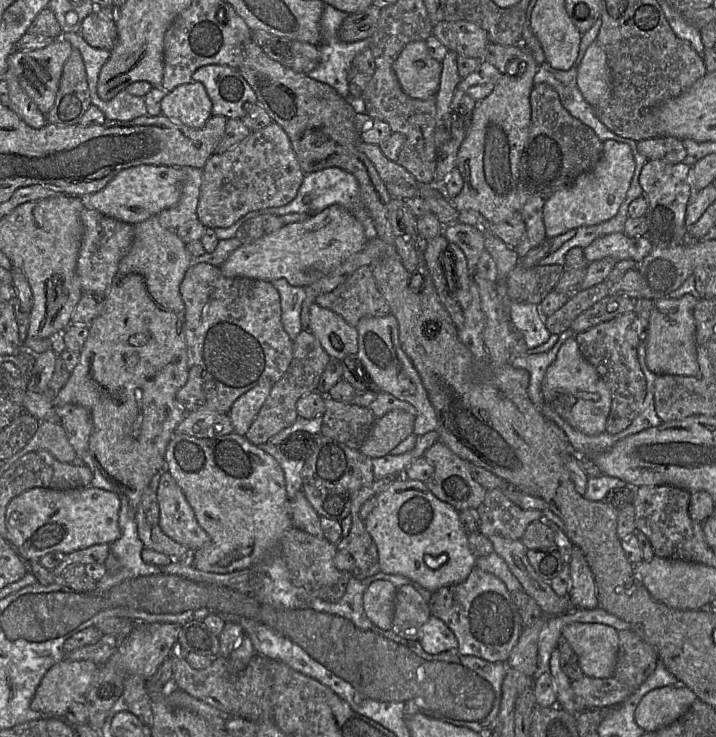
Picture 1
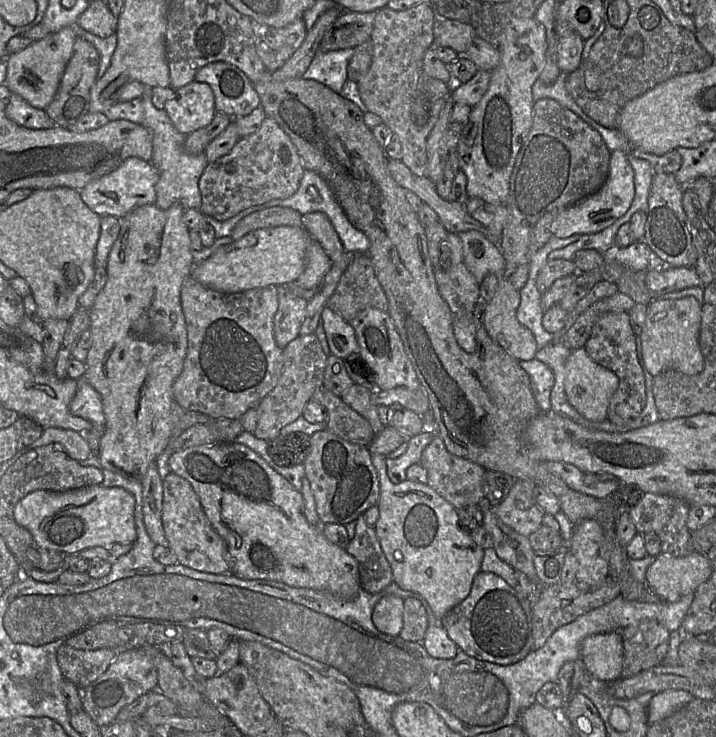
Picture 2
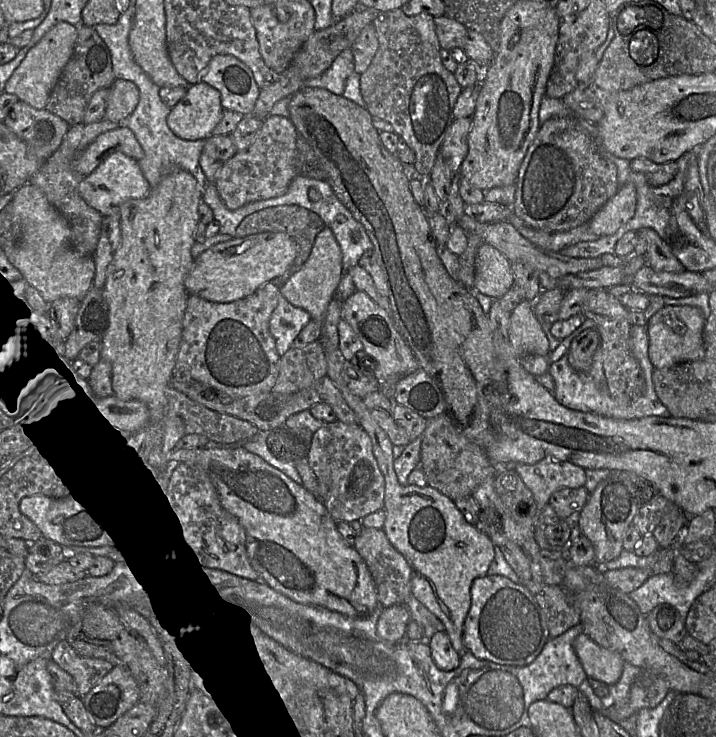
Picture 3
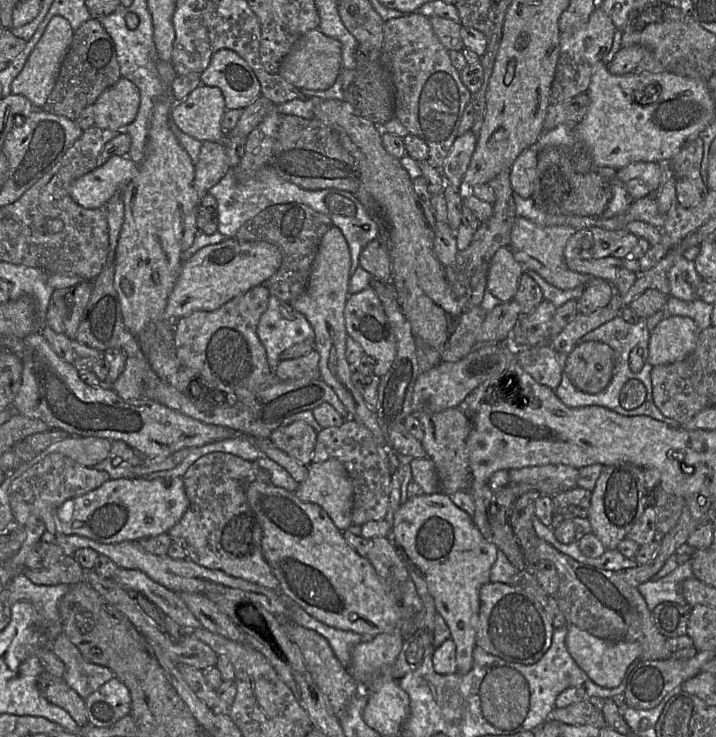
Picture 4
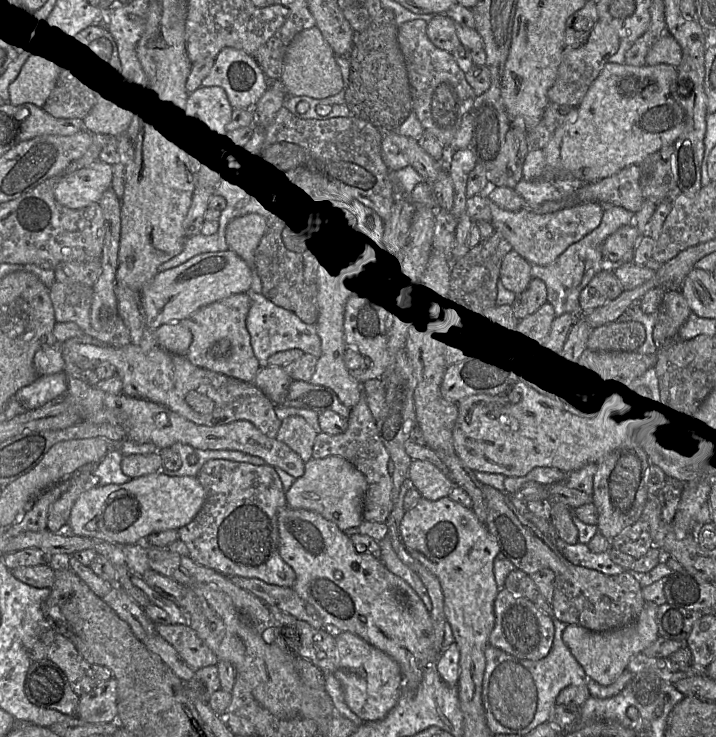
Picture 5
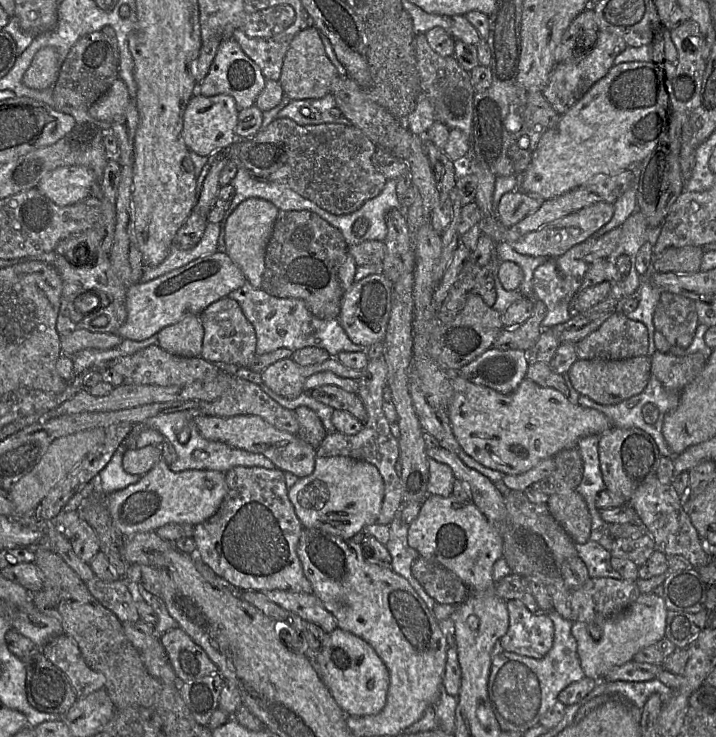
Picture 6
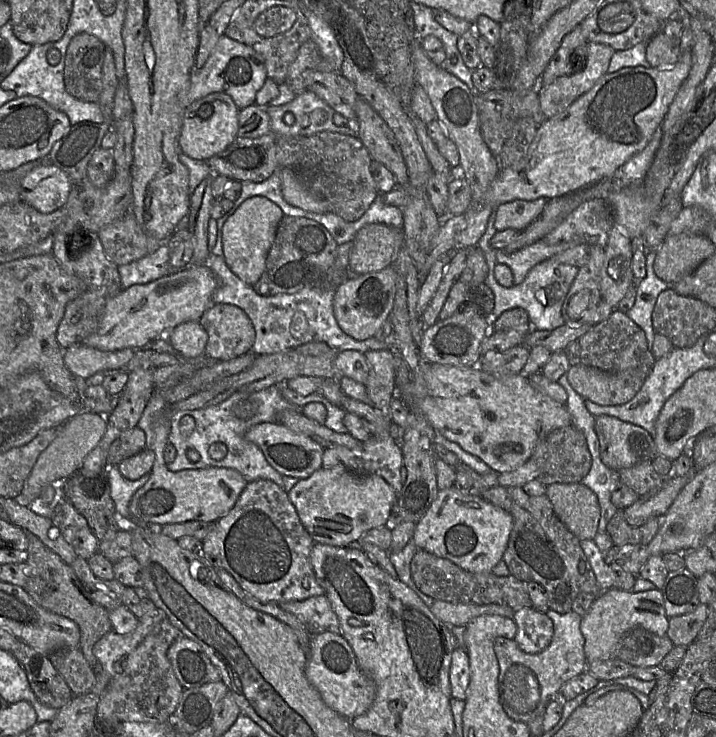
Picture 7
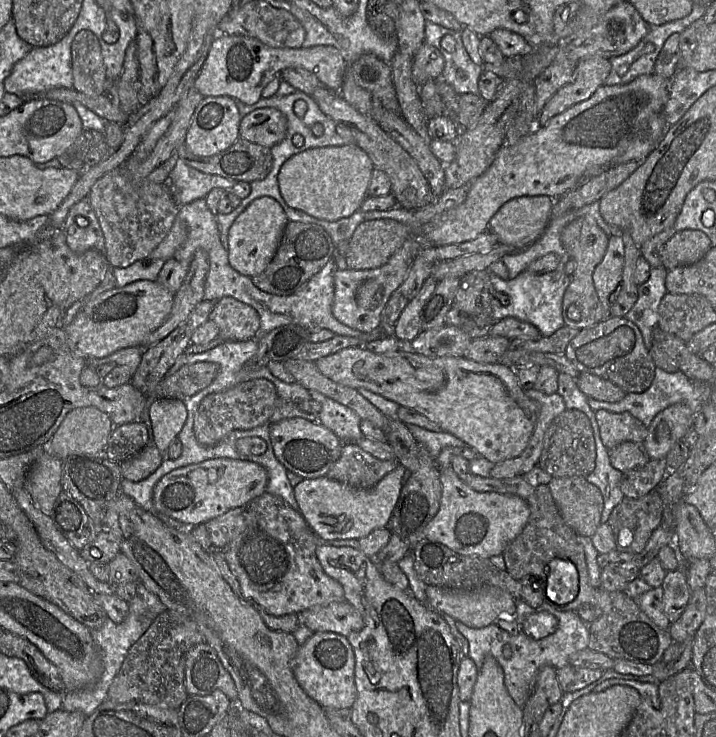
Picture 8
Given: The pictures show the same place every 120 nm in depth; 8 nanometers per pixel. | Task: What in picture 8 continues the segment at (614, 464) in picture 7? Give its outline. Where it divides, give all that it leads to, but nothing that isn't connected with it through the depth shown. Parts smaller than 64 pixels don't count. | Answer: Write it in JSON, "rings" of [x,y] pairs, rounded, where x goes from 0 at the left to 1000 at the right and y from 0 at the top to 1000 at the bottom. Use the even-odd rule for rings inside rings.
{"rings":[[[832,558],[832,570],[842,602],[849,611],[873,598],[898,601],[905,581],[880,559]]]}

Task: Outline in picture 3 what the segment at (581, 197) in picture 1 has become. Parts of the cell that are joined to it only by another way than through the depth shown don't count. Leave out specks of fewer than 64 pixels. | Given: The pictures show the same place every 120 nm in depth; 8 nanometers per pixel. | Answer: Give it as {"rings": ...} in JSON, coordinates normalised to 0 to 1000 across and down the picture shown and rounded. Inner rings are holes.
{"rings":[[[874,248],[820,303],[825,315],[837,320],[858,318],[887,290],[890,259],[884,248]]]}

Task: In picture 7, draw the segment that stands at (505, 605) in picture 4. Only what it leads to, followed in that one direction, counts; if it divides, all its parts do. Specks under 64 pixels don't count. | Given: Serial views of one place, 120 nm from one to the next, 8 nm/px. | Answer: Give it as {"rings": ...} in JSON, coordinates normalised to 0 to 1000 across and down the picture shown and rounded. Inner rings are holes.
{"rings":[[[744,824],[726,825],[718,829],[716,841],[722,849],[718,870],[733,886],[753,886],[768,874],[774,849],[763,832]]]}

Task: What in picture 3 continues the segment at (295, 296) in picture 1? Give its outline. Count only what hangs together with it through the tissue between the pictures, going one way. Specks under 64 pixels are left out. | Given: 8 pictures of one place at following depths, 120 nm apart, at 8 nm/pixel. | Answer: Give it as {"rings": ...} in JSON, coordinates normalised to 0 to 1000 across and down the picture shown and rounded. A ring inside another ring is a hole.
{"rings":[[[394,400],[376,434],[376,449],[384,460],[385,475],[394,483],[434,434],[433,426],[405,412]]]}

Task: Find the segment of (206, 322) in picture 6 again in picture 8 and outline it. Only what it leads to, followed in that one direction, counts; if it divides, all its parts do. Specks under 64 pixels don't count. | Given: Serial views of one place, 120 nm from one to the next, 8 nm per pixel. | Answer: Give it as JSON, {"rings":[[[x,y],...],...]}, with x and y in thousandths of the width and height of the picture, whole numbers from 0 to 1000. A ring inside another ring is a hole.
{"rings":[[[324,403],[303,408],[292,434],[303,441],[303,459],[313,464],[339,464],[359,459],[363,445],[360,423]]]}

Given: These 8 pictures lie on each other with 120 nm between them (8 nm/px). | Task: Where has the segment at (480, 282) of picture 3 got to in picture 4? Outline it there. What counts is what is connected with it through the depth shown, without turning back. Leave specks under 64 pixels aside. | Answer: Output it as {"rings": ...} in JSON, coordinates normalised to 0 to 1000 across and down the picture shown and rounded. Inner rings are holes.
{"rings":[[[709,334],[697,336],[683,360],[679,392],[701,410],[715,407],[732,366]]]}

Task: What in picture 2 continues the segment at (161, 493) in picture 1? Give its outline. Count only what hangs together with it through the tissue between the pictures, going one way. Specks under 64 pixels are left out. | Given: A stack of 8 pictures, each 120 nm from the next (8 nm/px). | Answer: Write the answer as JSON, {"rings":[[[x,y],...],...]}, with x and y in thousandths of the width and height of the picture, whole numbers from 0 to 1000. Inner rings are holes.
{"rings":[[[239,639],[228,650],[226,710],[235,742],[246,752],[249,764],[282,776],[325,777],[325,758],[317,739],[289,704],[270,661]]]}

